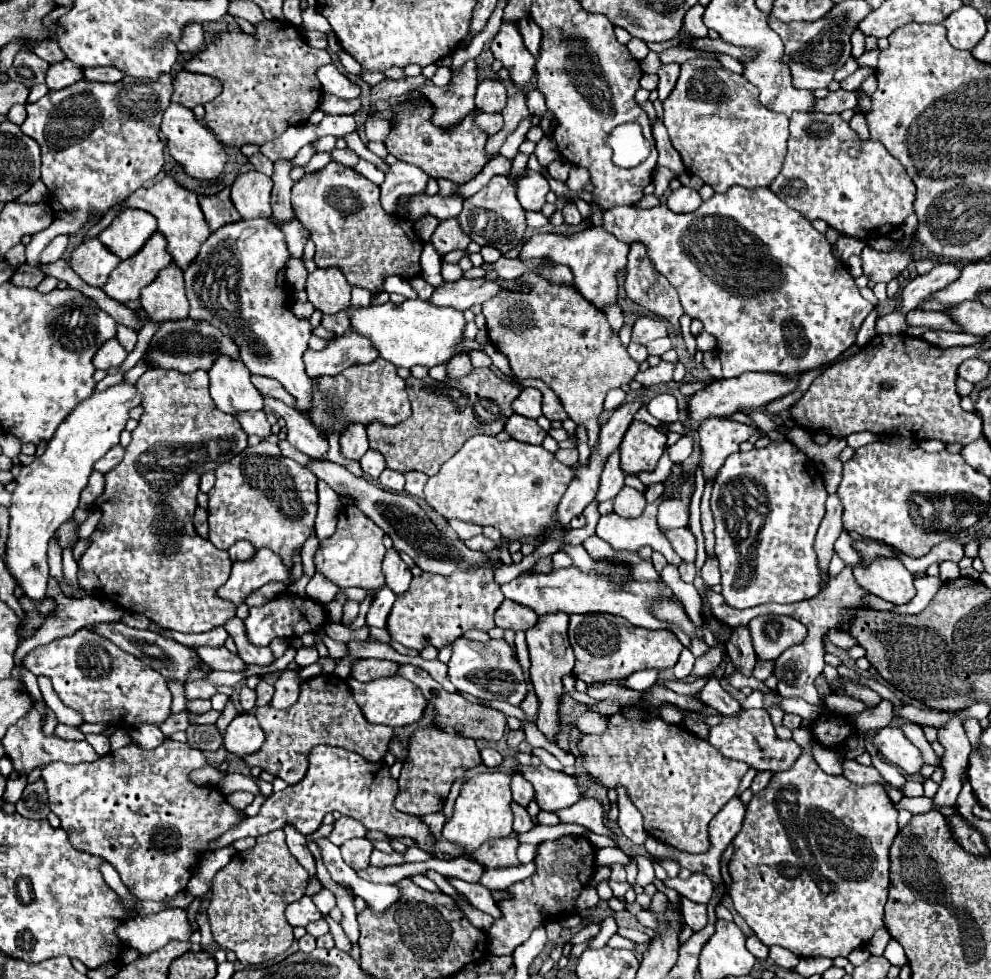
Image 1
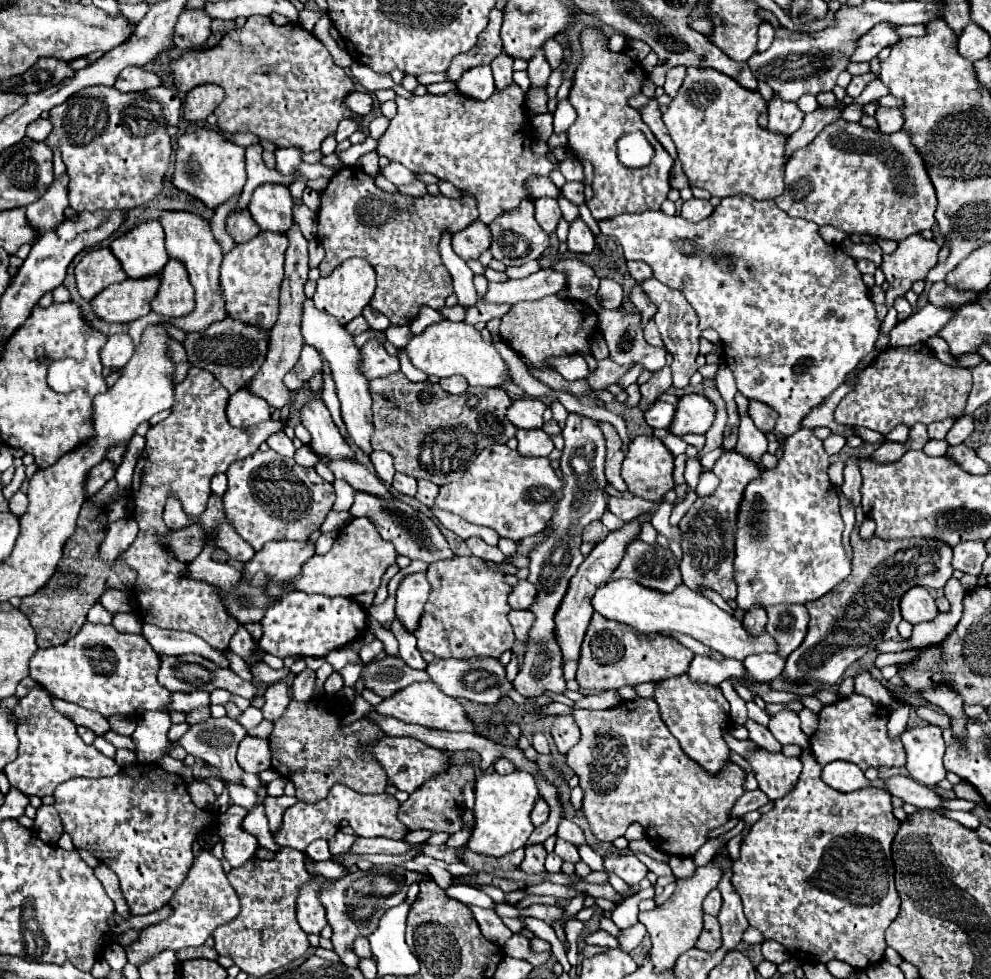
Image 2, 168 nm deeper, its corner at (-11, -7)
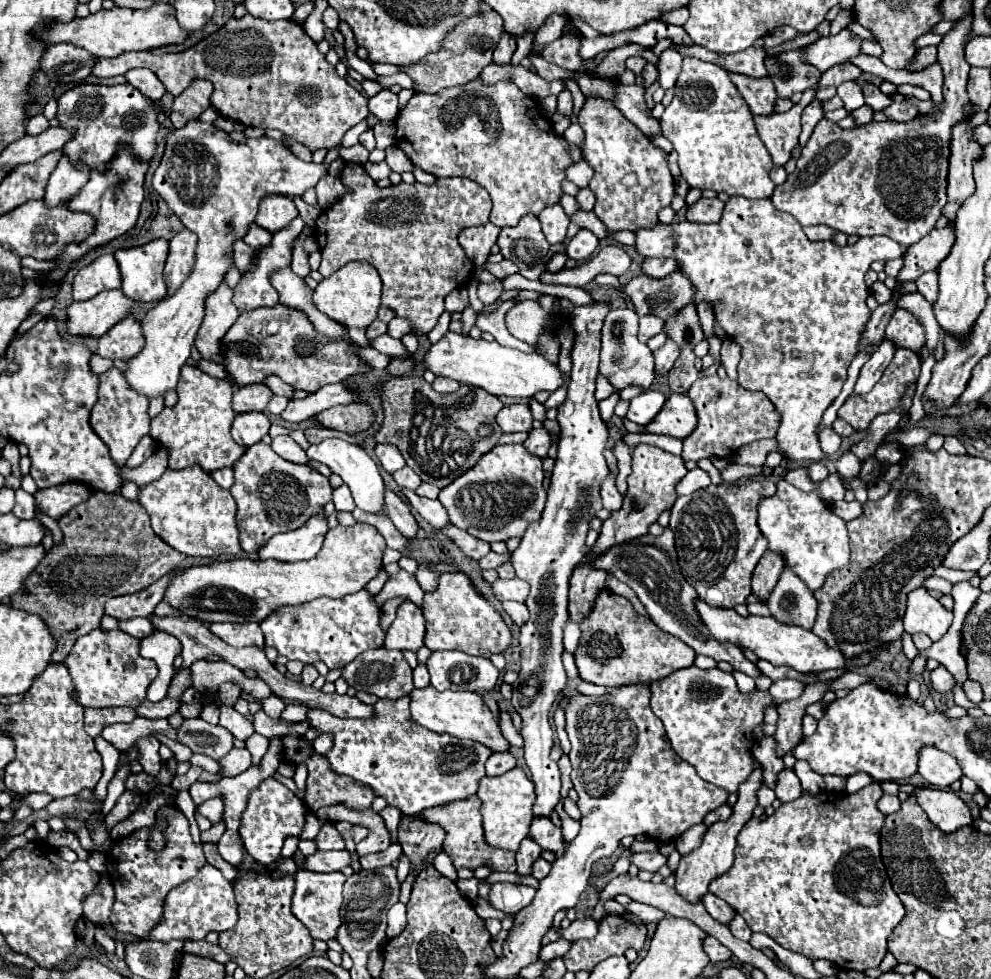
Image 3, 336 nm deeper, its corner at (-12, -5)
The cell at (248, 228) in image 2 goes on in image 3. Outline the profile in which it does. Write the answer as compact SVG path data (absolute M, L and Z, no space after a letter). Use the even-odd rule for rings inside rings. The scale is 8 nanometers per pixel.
M251 224L251 228L249 228L247 236L243 238L243 242L249 244L251 248L259 248L259 250L261 250L263 246L267 246L267 242L271 242L271 232L263 230L263 228L257 226L257 224Z

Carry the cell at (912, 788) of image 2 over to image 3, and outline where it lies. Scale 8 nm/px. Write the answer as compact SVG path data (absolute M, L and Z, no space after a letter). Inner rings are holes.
M919 788L915 796L919 806L927 812L929 820L945 834L951 834L953 830L959 830L973 822L967 804L951 790Z

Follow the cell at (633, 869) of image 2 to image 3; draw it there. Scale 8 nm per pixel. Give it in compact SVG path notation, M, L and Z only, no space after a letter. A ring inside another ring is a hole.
M653 850L653 852L631 854L631 862L633 862L637 868L641 868L641 870L657 872L663 864L667 864L667 856L663 856L659 850Z

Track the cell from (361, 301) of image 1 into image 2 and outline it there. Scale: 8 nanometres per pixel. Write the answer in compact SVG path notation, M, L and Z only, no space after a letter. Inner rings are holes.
M366 306L362 316L364 316L364 318L366 318L366 322L370 324L370 328L376 328L376 330L386 330L386 328L388 328L388 324L390 324L390 320L386 320L386 316L384 316L384 314L380 314L378 310L374 310L372 306Z

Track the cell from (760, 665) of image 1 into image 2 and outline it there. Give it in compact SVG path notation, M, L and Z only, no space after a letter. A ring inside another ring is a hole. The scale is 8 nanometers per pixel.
M770 652L752 654L744 660L744 668L756 682L770 682L770 680L778 678L780 672L784 670L784 660Z

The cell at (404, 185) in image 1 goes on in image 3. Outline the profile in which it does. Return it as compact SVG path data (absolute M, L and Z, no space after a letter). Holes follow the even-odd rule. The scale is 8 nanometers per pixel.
M367 162L367 164L365 164L365 170L367 170L367 174L369 174L373 180L389 178L389 174L391 174L391 168L387 166L387 162L379 162L379 164Z

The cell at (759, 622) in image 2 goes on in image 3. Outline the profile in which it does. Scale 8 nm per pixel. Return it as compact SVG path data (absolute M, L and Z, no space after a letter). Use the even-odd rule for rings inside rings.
M767 550L755 572L753 572L753 594L759 596L761 600L767 600L771 590L775 588L779 576L783 572L783 560L779 558L779 554L771 554L771 550Z

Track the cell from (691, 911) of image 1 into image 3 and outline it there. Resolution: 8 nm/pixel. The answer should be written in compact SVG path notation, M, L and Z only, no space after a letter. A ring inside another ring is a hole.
M711 936L705 938L703 948L705 948L705 952L707 952L707 956L709 956L711 962L723 962L723 960L731 958L731 950L725 948L717 938L711 938Z

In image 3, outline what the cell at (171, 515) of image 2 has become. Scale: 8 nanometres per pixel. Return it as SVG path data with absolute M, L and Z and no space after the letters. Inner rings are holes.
M187 466L183 470L171 470L167 468L167 472L141 486L139 488L139 496L137 496L139 504L147 510L149 518L151 518L151 528L153 532L167 542L171 548L175 548L181 554L187 556L199 556L199 558L217 558L221 554L239 554L241 546L239 546L239 530L237 530L237 522L235 522L235 500L231 496L229 490L223 490L213 478L211 474L207 474L201 466Z

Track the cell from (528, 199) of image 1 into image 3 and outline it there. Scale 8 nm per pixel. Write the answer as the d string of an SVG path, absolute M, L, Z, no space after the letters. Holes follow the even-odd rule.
M559 204L549 206L547 210L543 210L541 216L539 216L539 222L541 222L543 234L545 234L545 238L547 238L547 242L551 246L565 242L565 238L567 238L567 226L571 222L569 222L569 216L563 212L563 208Z

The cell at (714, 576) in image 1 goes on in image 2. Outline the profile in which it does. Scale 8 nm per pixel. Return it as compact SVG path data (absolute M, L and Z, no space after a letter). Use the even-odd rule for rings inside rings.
M730 448L730 450L722 452L722 456L716 460L712 472L720 478L720 486L708 498L698 498L678 524L680 530L684 532L684 540L682 540L684 558L680 564L680 572L682 572L682 580L688 588L698 590L700 586L708 586L708 588L716 590L724 600L728 600L728 598L736 598L736 582L732 576L732 572L734 572L734 568L732 568L734 530L736 530L734 520L736 520L736 512L738 512L738 504L742 500L744 488L752 478L760 476L760 468L748 456Z

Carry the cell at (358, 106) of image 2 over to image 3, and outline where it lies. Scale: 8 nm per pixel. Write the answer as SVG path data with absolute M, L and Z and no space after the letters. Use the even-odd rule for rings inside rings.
M381 90L377 96L369 98L369 112L375 114L379 120L389 120L393 122L399 114L397 108L397 96L389 90Z

